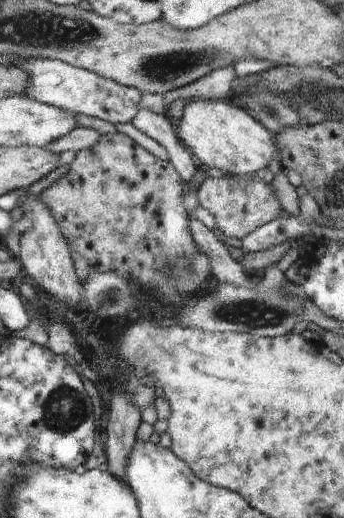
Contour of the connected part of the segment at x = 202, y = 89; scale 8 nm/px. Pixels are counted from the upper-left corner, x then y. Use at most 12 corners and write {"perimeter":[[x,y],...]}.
{"perimeter":[[222,67],[196,82],[164,93],[164,104],[177,98],[229,99],[237,78]]}

